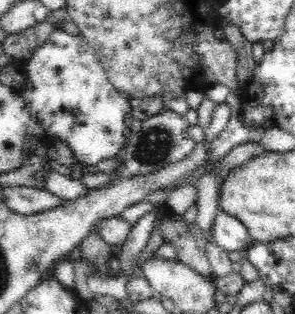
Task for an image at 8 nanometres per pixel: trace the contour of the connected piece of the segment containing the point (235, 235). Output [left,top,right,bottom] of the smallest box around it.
[202,208,254,254]

